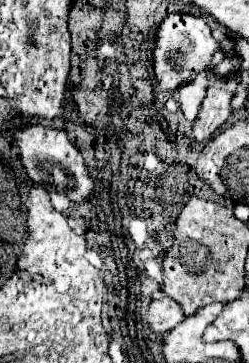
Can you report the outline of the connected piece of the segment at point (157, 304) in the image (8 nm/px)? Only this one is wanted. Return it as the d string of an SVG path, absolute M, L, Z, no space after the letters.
M162 294L160 298L152 300L148 316L146 316L146 322L156 334L166 334L174 326L184 322L184 318L186 318L186 314L184 314L182 306L176 300L172 300L166 294Z

